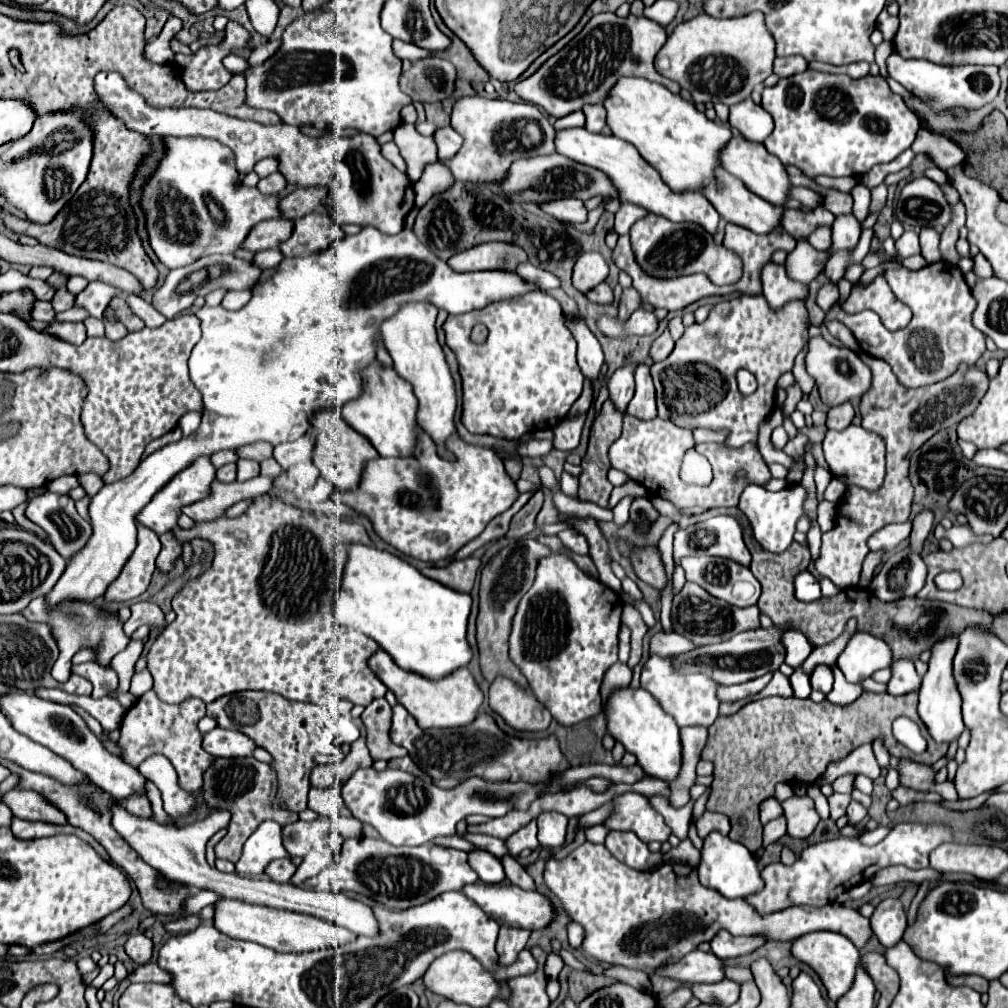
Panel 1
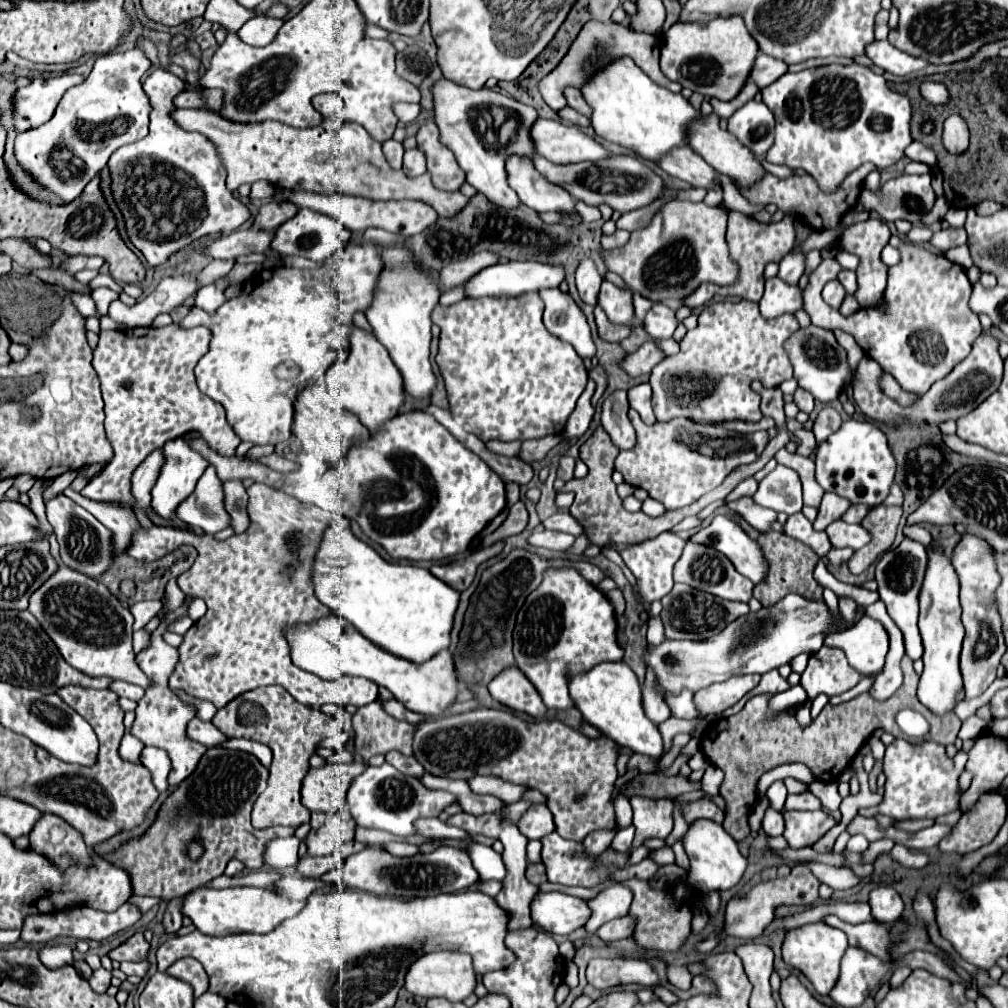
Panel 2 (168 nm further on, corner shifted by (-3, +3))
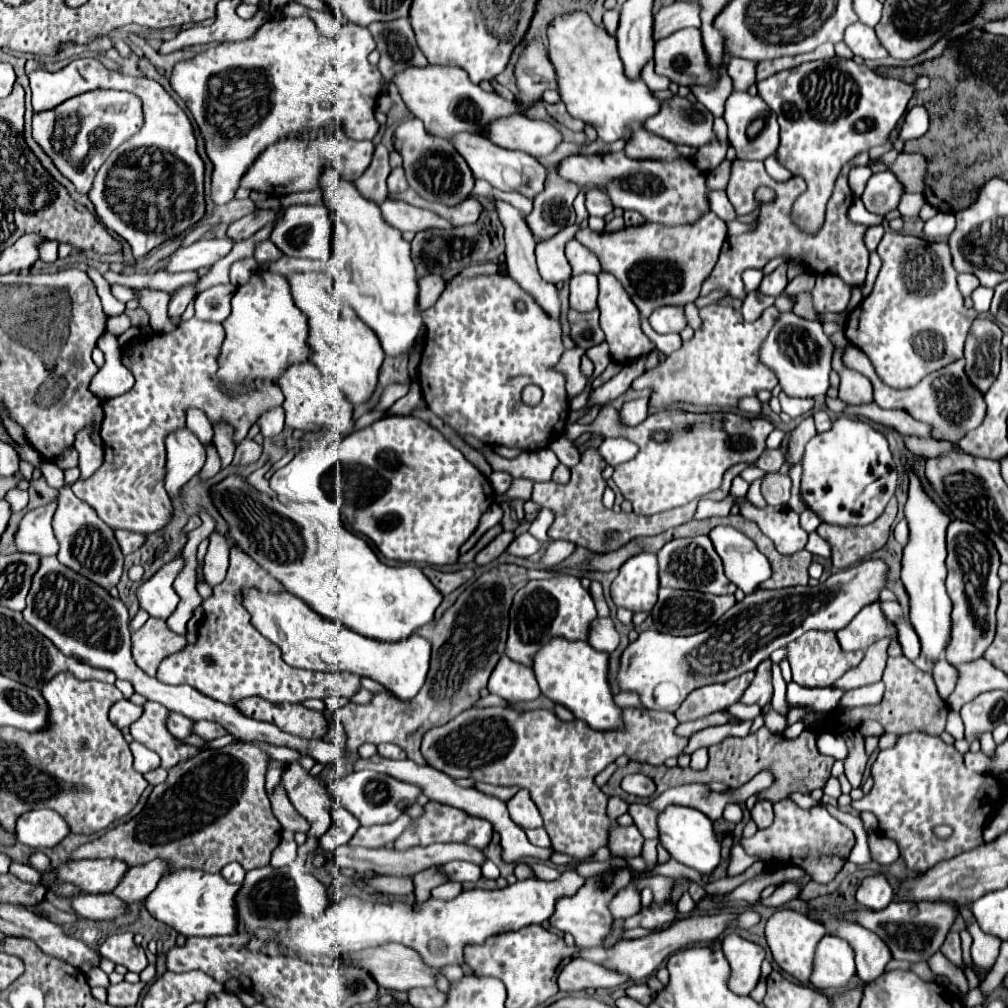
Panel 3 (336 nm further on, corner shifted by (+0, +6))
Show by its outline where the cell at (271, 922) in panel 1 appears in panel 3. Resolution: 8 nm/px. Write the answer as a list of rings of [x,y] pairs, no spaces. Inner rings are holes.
[[[176,870],[160,878],[156,890],[144,900],[148,912],[184,936],[220,936],[240,932],[236,914],[236,894],[242,884],[230,884],[222,874],[202,874],[200,870]]]

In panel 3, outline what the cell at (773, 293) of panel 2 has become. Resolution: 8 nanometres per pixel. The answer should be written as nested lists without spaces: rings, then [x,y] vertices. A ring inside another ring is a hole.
[[[754,290],[752,294],[746,296],[744,304],[742,304],[742,314],[748,322],[758,320],[762,316],[762,312],[774,304],[774,296],[766,296],[766,294],[758,294],[758,290]]]

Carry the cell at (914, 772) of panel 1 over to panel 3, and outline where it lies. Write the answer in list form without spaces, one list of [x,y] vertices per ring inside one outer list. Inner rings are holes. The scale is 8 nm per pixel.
[[[926,732],[904,734],[892,748],[880,750],[872,764],[872,778],[872,792],[852,802],[852,808],[876,814],[880,832],[898,842],[906,866],[918,872],[926,872],[942,860],[984,844],[982,826],[1004,796],[990,774],[966,770],[962,754],[958,754],[954,746]],[[938,824],[950,824],[954,828],[954,834],[946,842],[932,834],[932,828]]]

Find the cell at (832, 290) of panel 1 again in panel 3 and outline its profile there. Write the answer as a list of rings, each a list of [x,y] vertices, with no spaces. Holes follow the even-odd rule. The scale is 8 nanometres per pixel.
[[[818,274],[812,296],[818,312],[844,312],[850,300],[850,286],[836,274]]]

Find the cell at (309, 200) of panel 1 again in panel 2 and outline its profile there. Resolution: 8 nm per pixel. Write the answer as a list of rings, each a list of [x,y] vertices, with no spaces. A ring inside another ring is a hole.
[[[291,201],[285,203],[265,203],[259,209],[259,215],[253,221],[253,227],[261,229],[261,231],[273,231],[279,225],[283,225],[287,219],[291,219],[297,213],[297,207]]]

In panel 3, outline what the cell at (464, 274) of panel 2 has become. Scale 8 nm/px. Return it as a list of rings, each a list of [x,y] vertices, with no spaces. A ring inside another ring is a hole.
[[[428,274],[420,278],[420,300],[418,300],[420,310],[430,308],[444,292],[444,286],[446,286],[446,280],[440,278],[440,274]]]

